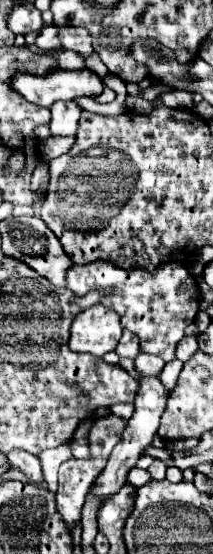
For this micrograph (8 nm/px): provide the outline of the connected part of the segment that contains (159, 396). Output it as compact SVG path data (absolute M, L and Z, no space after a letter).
M142 376L140 378L140 390L134 400L134 408L136 408L134 416L128 420L128 426L122 434L122 442L118 442L118 446L114 446L106 468L102 470L102 474L96 480L96 494L100 496L100 500L104 500L106 496L120 490L120 486L126 482L126 472L136 464L136 460L152 444L152 438L156 436L156 430L159 428L160 419L166 408L166 398L168 398L166 388L164 388L160 376Z

